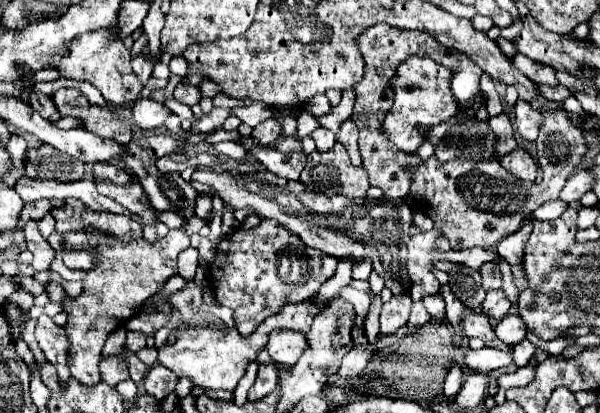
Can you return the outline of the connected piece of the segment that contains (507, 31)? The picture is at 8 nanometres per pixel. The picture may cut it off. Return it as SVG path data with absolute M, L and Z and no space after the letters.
M516 17L513 20L513 25L502 29L500 36L512 42L520 34L522 28L523 21L520 17Z

